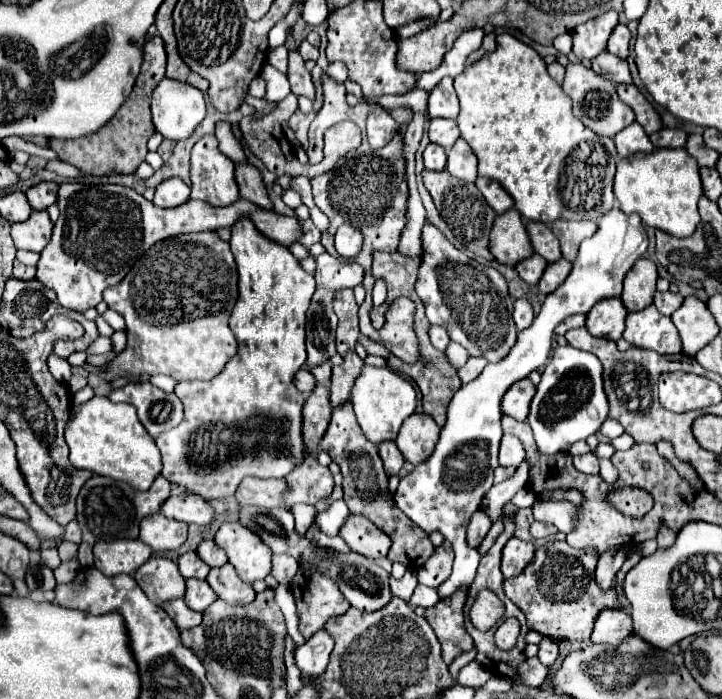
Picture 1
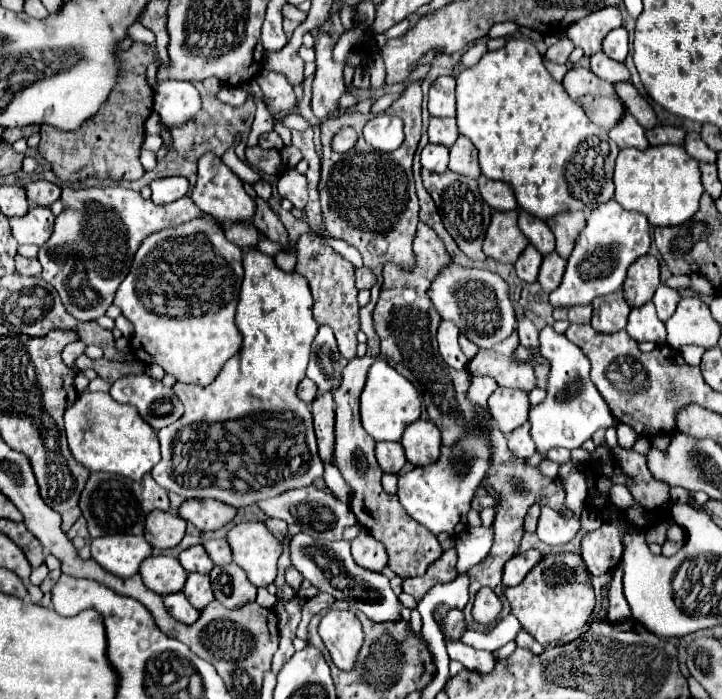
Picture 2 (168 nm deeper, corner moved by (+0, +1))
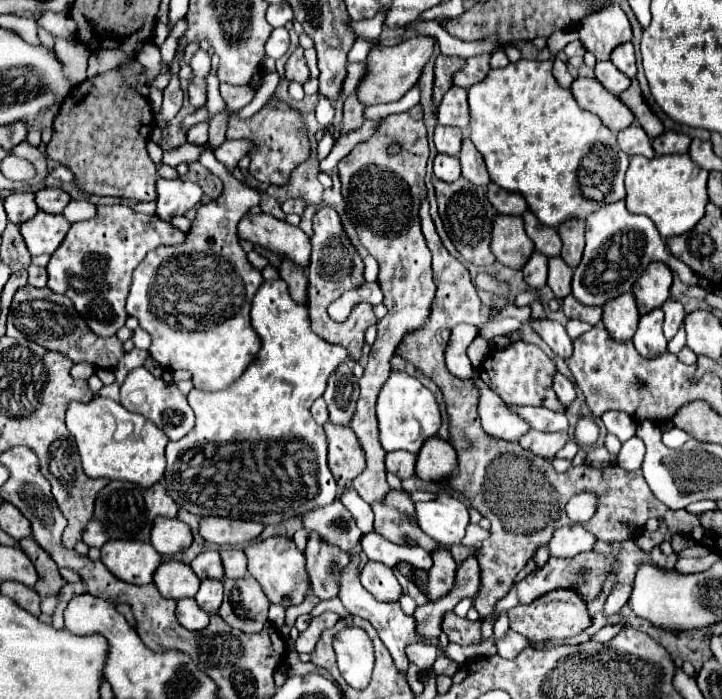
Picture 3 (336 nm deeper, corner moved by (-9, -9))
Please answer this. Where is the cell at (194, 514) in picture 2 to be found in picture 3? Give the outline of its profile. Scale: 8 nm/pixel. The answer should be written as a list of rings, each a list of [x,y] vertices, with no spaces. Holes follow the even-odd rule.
[[[201,518],[199,534],[213,544],[243,544],[261,534],[257,522],[237,522],[235,518]]]

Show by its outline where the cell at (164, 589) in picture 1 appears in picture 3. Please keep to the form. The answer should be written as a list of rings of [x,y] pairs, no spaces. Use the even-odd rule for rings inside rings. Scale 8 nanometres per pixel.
[[[175,560],[163,562],[157,568],[153,582],[155,582],[157,590],[161,592],[161,596],[173,598],[173,600],[195,596],[199,590],[199,584],[201,584],[201,580],[195,576],[191,566],[187,566],[183,562],[175,562]]]

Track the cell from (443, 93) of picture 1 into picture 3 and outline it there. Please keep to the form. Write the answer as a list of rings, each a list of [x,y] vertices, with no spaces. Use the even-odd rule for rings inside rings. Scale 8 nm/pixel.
[[[451,86],[437,110],[437,120],[443,126],[455,126],[455,128],[467,128],[469,124],[469,108],[467,108],[467,90]]]

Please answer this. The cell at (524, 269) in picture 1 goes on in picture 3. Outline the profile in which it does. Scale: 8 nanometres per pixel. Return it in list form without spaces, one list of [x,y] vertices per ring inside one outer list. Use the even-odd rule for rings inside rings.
[[[533,252],[529,262],[523,266],[523,274],[525,282],[533,290],[541,290],[543,286],[547,286],[547,258],[541,252]]]

